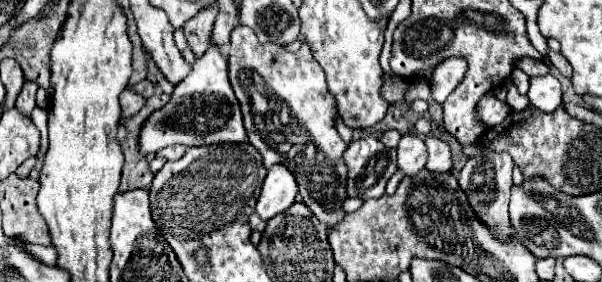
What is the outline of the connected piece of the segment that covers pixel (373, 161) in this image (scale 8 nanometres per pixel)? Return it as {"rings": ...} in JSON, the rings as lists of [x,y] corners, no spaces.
{"rings":[[[368,135],[352,141],[344,153],[348,165],[348,197],[382,197],[388,179],[398,171],[396,149],[380,145],[380,139]]]}

